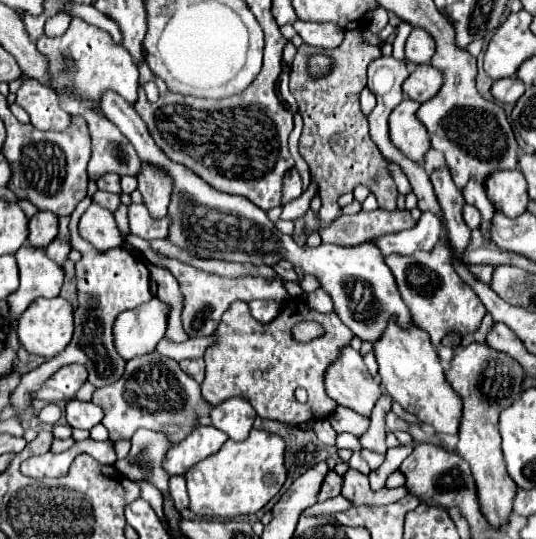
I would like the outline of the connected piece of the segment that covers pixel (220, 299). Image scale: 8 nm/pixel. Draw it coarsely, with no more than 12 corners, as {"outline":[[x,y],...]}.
{"outline":[[177,259],[183,329],[211,335],[233,301],[287,297],[279,279],[225,279]]}

